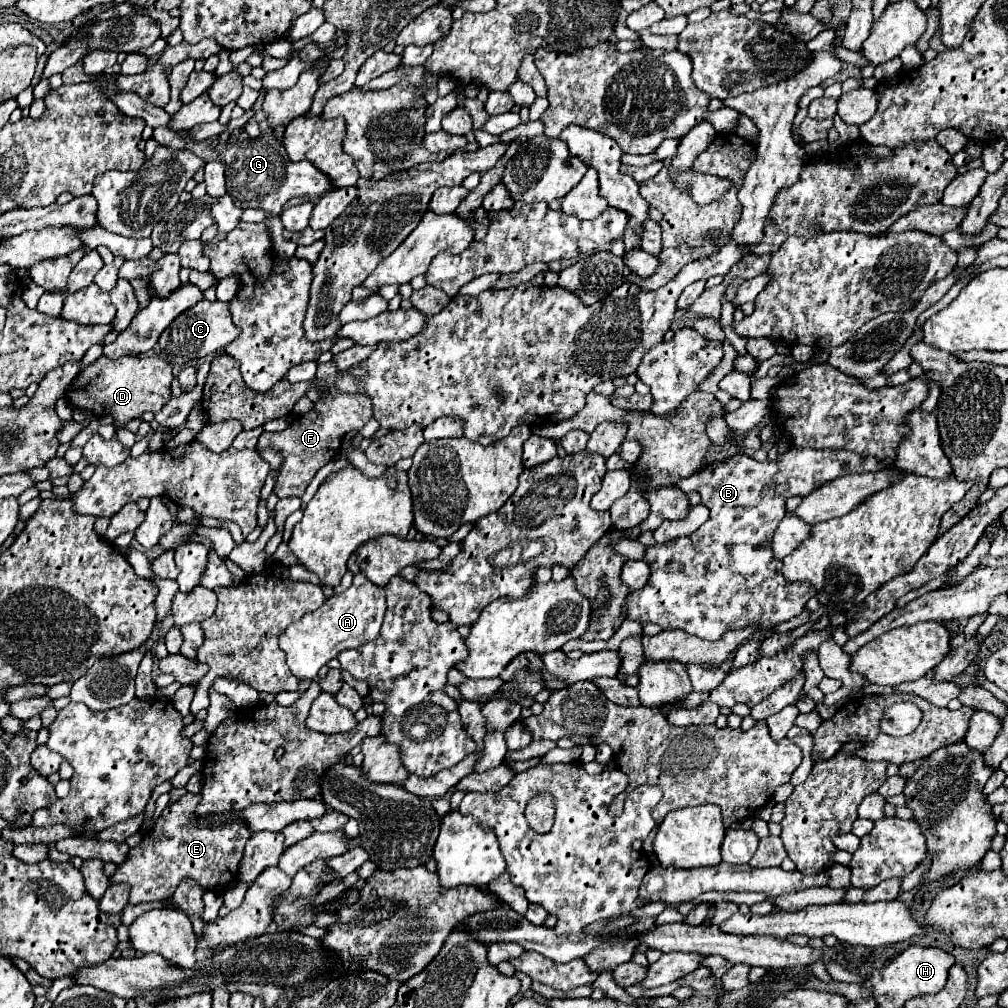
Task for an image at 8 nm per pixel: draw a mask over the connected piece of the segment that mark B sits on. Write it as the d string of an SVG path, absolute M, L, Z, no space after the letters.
M790 447L786 453L778 455L774 461L768 461L768 459L766 459L766 461L756 461L756 459L746 457L746 455L742 455L742 453L736 453L734 457L726 459L726 461L722 461L722 463L710 463L710 465L704 467L700 473L696 473L696 475L684 479L684 481L678 481L678 487L680 487L682 491L698 491L698 493L700 493L702 503L710 509L710 519L708 519L700 529L696 529L692 535L680 537L678 541L666 541L666 543L654 545L654 547L650 547L650 549L646 551L646 557L644 557L644 559L648 561L648 565L650 565L650 569L652 569L652 575L650 575L650 581L648 581L642 589L632 591L630 597L626 599L626 609L624 609L626 617L628 617L628 619L636 619L636 621L640 621L640 623L648 623L648 621L650 621L650 623L658 623L662 629L682 629L682 631L686 631L686 633L698 635L698 637L708 639L708 641L716 641L718 637L722 637L724 631L728 631L728 629L742 629L742 627L750 625L750 623L756 623L760 629L770 629L770 627L774 627L776 623L788 621L790 617L798 615L798 613L804 609L804 603L812 597L812 585L810 585L808 581L804 581L804 583L788 583L788 581L784 579L784 575L782 575L782 561L774 559L774 555L772 555L772 549L770 549L770 545L772 545L772 535L774 535L778 523L780 523L780 521L784 519L784 515L786 515L784 501L786 501L788 497L792 497L792 495L804 497L806 493L812 493L814 489L822 487L824 483L828 483L828 481L832 481L832 479L836 479L836 477L840 477L840 475L846 475L846 473L868 473L868 471L882 471L882 469L888 469L888 467L892 467L892 463L880 461L880 459L876 459L876 457L860 457L858 453L844 451L844 449L820 449L820 451L818 451L818 449L796 449L796 447Z

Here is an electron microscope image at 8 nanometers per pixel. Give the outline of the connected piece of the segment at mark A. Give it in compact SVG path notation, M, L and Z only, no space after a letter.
M356 573L354 575L354 581L352 585L338 597L330 597L324 601L324 605L312 613L306 613L300 621L292 623L280 637L280 649L286 653L286 663L292 671L292 675L296 675L298 679L308 679L312 681L312 677L318 675L320 667L326 665L330 659L334 659L340 651L344 649L354 649L370 639L374 639L378 635L378 629L382 625L382 619L384 619L384 613L386 613L386 595L384 595L384 589L374 585L372 581L366 579L364 573Z

